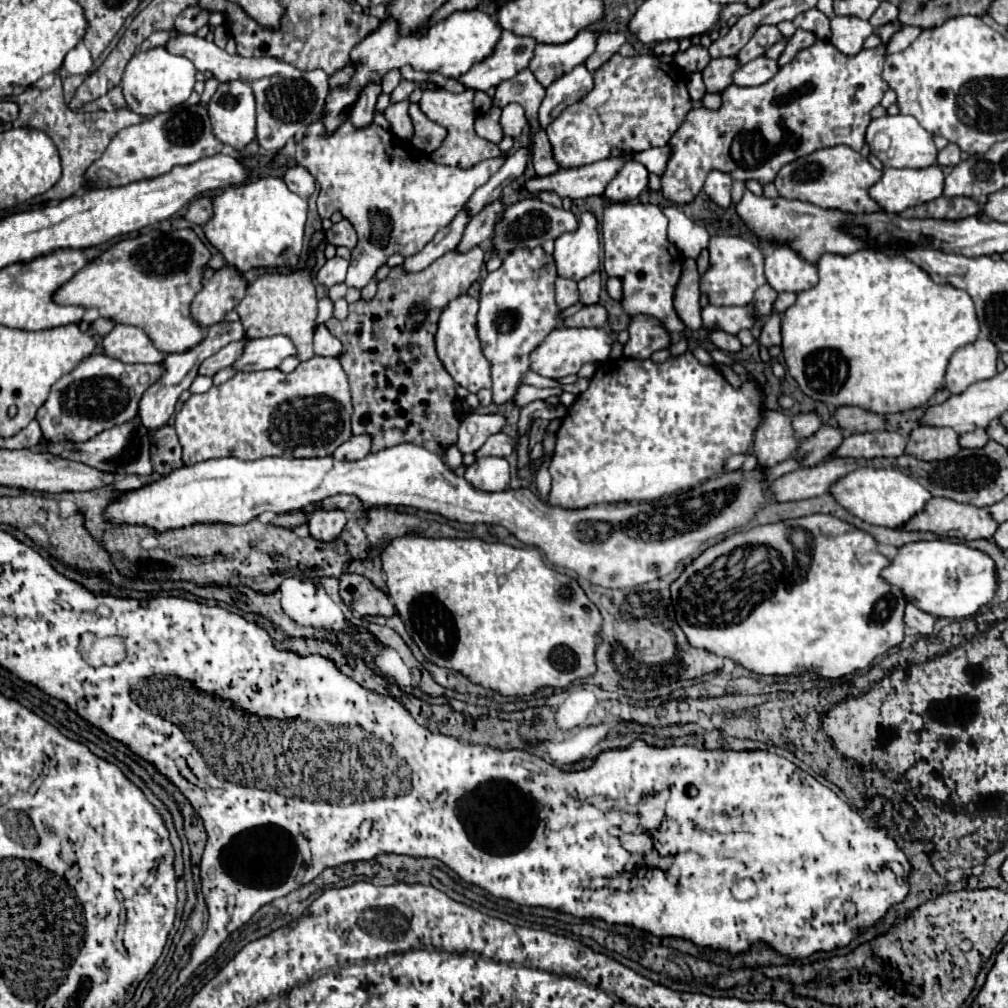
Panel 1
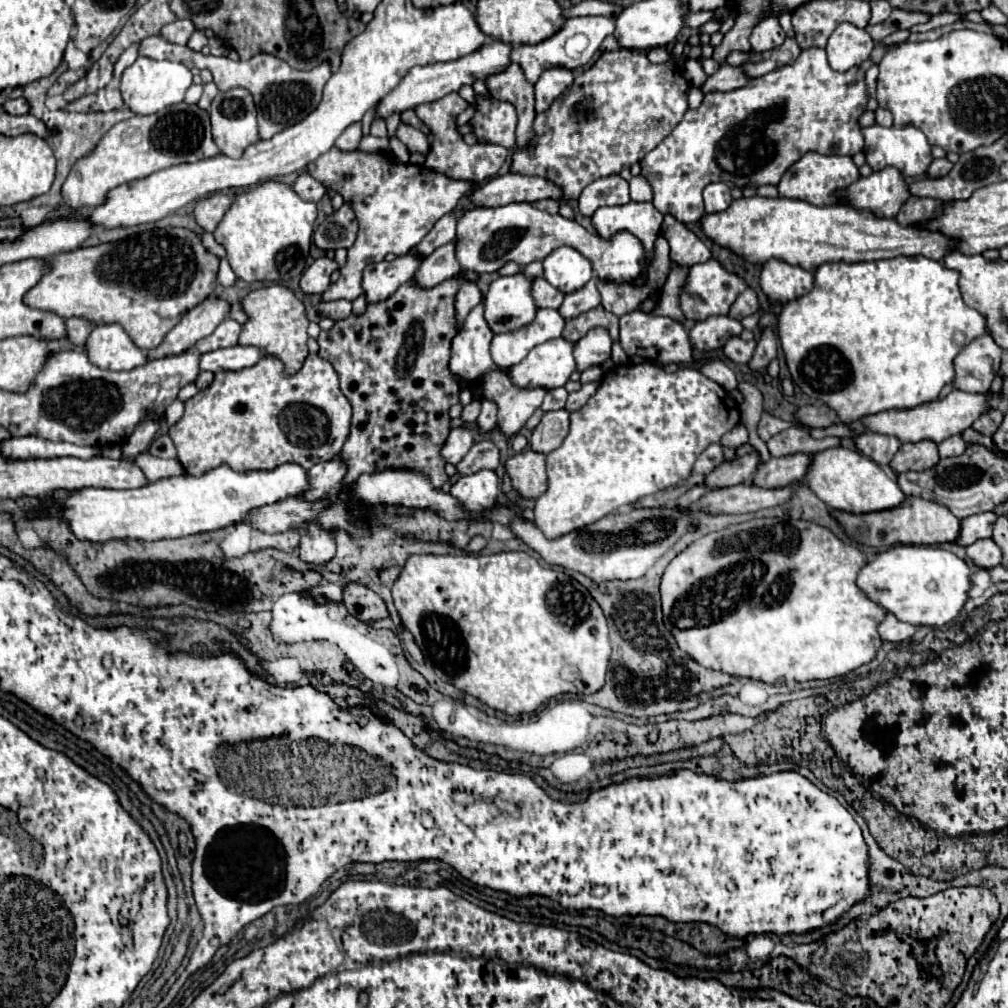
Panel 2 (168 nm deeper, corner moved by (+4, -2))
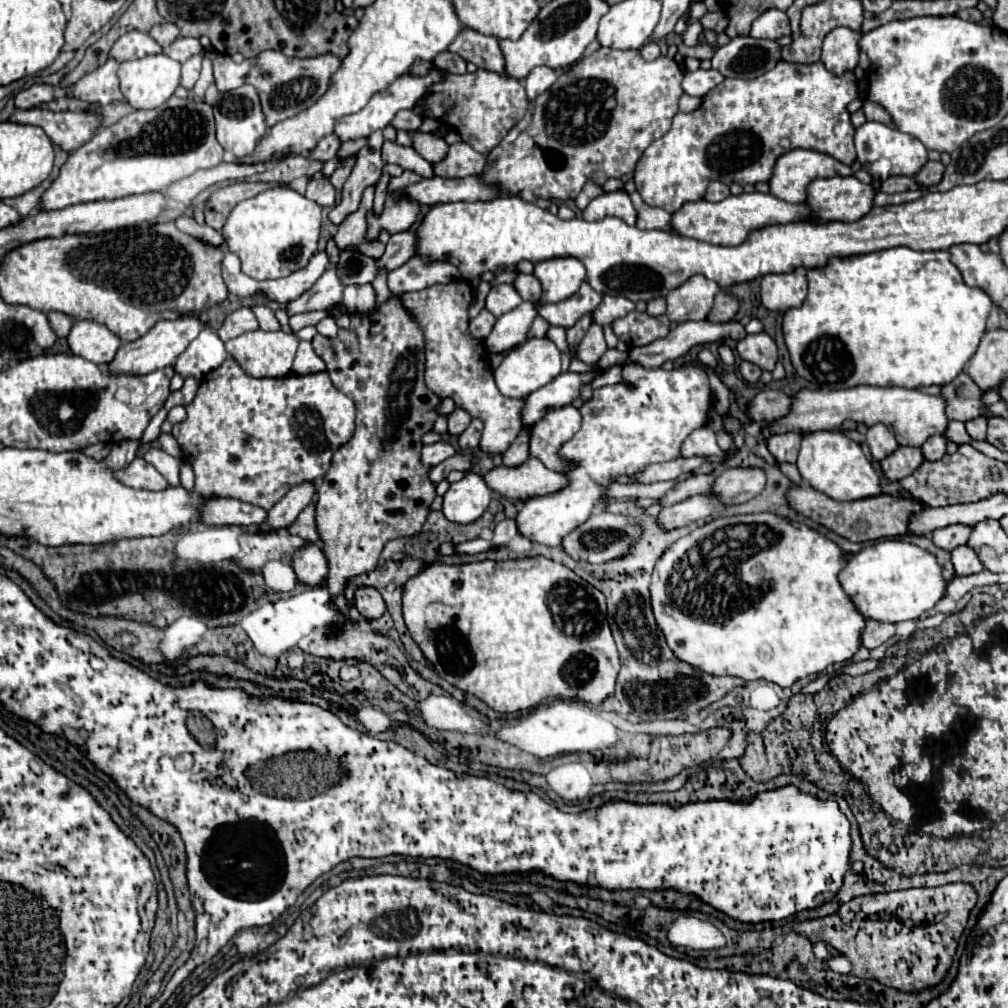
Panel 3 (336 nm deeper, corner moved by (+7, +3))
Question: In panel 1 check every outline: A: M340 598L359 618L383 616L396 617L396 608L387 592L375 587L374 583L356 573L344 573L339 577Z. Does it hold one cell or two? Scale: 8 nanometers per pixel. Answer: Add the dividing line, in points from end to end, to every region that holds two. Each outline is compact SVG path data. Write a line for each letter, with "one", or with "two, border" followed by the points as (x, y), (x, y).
A: one

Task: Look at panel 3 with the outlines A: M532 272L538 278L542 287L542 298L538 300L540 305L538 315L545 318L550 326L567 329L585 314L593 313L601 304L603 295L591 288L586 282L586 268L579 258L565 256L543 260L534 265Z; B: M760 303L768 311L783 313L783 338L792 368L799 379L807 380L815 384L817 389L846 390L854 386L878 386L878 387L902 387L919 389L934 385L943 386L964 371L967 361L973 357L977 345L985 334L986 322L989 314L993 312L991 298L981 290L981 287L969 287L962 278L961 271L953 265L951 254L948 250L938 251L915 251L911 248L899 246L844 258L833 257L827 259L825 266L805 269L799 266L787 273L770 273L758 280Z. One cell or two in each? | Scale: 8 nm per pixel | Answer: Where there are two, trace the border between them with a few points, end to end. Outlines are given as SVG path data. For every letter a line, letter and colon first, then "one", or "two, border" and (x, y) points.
A: two, border (585, 281), (571, 295), (559, 301), (540, 305)
B: two, border (807, 269), (807, 293), (804, 300), (800, 305), (789, 307), (783, 313)

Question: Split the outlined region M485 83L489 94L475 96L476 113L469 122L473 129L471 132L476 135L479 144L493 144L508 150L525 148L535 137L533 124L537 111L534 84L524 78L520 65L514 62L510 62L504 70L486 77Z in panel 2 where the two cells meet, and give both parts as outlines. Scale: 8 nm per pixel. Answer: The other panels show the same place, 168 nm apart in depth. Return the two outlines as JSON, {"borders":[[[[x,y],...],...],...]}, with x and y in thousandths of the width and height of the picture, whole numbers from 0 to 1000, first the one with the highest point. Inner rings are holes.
{"borders":[[[[506,62],[500,69],[482,76],[481,82],[486,95],[511,104],[514,112],[512,144],[513,147],[521,147],[531,136],[529,123],[533,110],[530,83],[520,77],[516,64],[510,62]]],[[[485,93],[472,94],[470,106],[472,112],[466,118],[468,132],[475,143],[489,143],[507,149],[513,147],[511,134],[514,112],[511,104],[496,100]]]]}

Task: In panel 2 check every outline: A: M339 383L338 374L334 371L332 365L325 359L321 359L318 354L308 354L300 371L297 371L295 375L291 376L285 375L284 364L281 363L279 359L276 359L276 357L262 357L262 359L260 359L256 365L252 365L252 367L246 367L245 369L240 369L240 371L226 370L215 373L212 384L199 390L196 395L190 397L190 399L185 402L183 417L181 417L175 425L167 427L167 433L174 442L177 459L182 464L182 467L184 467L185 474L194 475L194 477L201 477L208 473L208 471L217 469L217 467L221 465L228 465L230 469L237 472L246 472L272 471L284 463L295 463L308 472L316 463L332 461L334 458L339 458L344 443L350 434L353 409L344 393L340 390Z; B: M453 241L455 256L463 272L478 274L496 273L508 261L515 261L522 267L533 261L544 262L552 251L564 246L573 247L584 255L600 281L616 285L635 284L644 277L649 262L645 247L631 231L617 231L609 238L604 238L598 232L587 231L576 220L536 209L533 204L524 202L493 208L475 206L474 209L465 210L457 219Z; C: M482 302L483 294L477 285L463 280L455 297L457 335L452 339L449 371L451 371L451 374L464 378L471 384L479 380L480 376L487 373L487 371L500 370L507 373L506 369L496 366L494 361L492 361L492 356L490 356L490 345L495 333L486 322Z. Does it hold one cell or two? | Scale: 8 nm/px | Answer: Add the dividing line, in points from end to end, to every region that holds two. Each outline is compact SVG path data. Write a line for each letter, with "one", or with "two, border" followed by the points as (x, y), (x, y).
A: one
B: one
C: two, border (481, 303), (476, 304), (469, 311), (458, 330)

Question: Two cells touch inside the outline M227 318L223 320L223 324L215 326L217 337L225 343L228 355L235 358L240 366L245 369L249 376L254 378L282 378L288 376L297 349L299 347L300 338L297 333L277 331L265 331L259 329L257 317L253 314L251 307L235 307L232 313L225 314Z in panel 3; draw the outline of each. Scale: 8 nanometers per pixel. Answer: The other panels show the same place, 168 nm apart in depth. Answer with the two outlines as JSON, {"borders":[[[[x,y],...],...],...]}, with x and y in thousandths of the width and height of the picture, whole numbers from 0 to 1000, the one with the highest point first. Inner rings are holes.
{"borders":[[[[233,305],[230,311],[223,312],[225,315],[221,317],[221,321],[213,323],[215,334],[221,338],[221,340],[227,339],[230,335],[238,333],[242,329],[253,328],[257,326],[257,320],[255,314],[251,312],[249,305]]],[[[256,326],[242,329],[234,335],[230,335],[223,340],[223,344],[226,352],[233,355],[247,373],[252,375],[280,375],[280,373],[286,373],[288,367],[290,367],[289,363],[293,358],[297,340],[298,335],[296,335],[295,330],[287,329],[285,331],[279,326],[275,328]]]]}

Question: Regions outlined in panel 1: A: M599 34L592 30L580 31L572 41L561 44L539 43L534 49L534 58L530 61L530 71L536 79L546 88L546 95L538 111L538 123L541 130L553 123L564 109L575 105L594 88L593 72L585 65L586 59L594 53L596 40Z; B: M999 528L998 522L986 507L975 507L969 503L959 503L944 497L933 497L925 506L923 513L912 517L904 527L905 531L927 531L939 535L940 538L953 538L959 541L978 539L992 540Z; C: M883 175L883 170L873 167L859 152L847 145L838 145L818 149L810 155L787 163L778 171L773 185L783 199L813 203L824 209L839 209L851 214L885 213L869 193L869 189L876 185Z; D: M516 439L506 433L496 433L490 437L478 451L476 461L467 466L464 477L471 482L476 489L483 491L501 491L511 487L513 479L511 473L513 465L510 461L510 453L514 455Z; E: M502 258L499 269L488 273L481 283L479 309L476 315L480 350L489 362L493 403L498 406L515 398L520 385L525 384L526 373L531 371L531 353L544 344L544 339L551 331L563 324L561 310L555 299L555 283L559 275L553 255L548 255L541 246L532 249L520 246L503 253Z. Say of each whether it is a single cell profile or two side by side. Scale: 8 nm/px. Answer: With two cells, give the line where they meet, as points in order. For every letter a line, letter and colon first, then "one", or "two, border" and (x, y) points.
A: two, border (584, 64), (576, 64), (546, 88)
B: one
C: one
D: two, border (477, 458), (479, 456), (493, 455), (504, 456), (509, 459)
E: one

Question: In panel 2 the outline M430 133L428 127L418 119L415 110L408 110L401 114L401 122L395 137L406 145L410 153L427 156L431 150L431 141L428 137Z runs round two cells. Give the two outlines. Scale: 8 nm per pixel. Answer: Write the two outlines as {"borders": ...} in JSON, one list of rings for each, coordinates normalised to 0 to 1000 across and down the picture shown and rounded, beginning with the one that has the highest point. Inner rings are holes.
{"borders":[[[[412,109],[401,110],[401,112],[398,113],[398,122],[411,126],[413,129],[419,130],[419,132],[422,132],[423,135],[428,132],[425,126],[423,126],[423,124],[421,124],[421,122],[415,118]]],[[[397,121],[392,136],[395,136],[409,153],[417,152],[424,155],[425,151],[428,149],[428,140],[426,136],[423,135],[422,132],[419,132],[419,130],[413,129],[411,126],[401,122]]]]}

